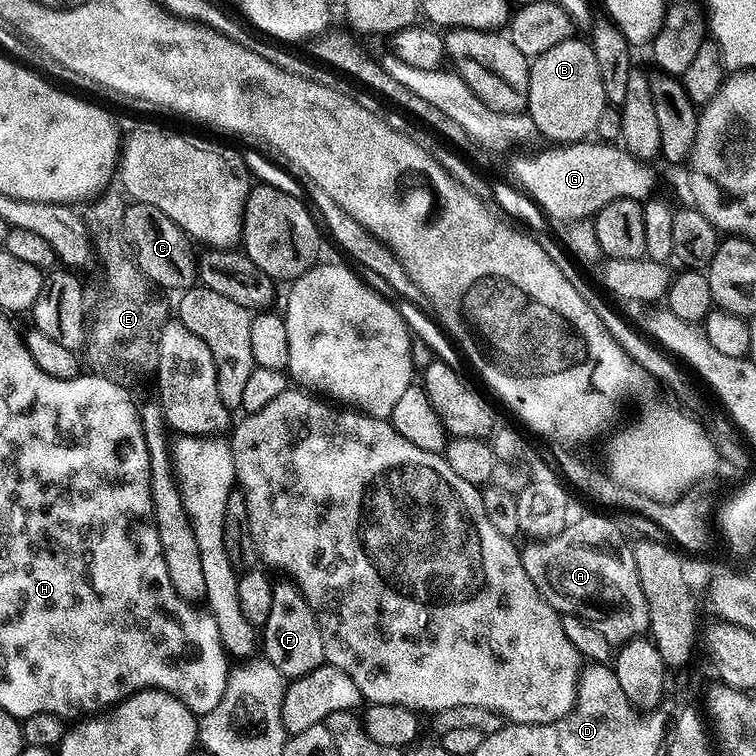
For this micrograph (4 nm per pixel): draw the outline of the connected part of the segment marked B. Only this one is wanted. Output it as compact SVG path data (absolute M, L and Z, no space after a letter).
M573 38L558 42L546 54L531 57L528 66L528 107L526 114L534 122L537 133L548 140L554 140L560 146L584 142L595 133L598 118L606 106L602 94L602 78L598 75L598 62L594 59L594 50L587 39Z

